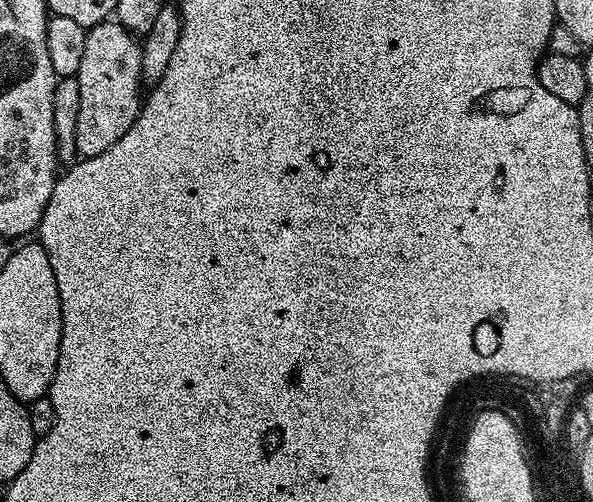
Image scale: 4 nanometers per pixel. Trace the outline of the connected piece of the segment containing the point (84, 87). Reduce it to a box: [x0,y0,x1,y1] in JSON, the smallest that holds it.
[74,21,142,159]

